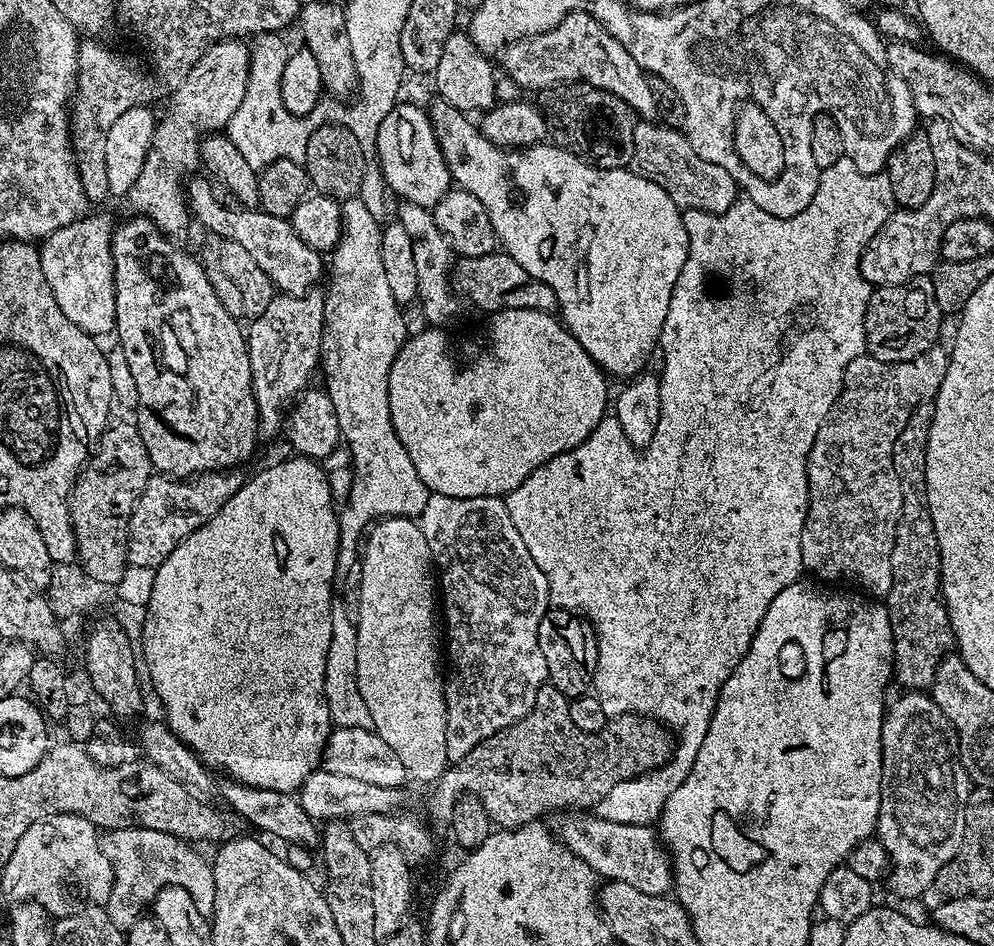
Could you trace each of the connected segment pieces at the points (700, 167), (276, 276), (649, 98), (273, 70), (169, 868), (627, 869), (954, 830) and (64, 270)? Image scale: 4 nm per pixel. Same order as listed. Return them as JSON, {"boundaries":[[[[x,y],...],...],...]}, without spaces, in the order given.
{"boundaries":[[[[654,122],[650,128],[640,128],[636,124],[634,132],[656,132],[656,144],[668,144],[668,190],[670,198],[681,210],[693,208],[699,212],[725,212],[738,199],[738,185],[733,176],[726,174],[722,166],[698,158],[694,146],[690,146],[687,135],[680,130],[669,130]]],[[[192,178],[186,184],[186,199],[191,215],[211,235],[219,236],[221,240],[239,242],[248,253],[254,257],[254,262],[266,270],[273,285],[281,293],[290,296],[303,296],[305,292],[313,291],[320,280],[321,253],[311,248],[292,229],[291,219],[275,216],[263,210],[253,210],[248,206],[227,208],[222,202],[214,202],[214,190],[209,181]]],[[[571,12],[558,26],[526,40],[518,40],[503,49],[504,72],[520,88],[543,90],[553,84],[579,82],[612,92],[631,106],[641,121],[657,119],[656,92],[650,90],[649,73],[626,51],[626,46],[614,38],[590,14]]],[[[265,32],[255,37],[256,45],[251,45],[252,61],[250,78],[246,86],[246,98],[238,106],[238,114],[230,118],[226,135],[238,146],[242,158],[250,162],[257,170],[264,169],[275,160],[303,161],[306,154],[306,142],[310,138],[314,124],[311,119],[292,116],[286,110],[280,93],[282,70],[290,55],[290,48],[284,45],[283,35]]],[[[113,828],[105,831],[102,836],[104,853],[112,864],[112,889],[110,898],[106,902],[108,917],[122,930],[127,930],[145,915],[146,909],[155,900],[156,896],[163,888],[178,886],[190,894],[194,906],[203,916],[211,917],[215,911],[215,888],[214,870],[209,857],[203,856],[200,852],[195,852],[193,845],[187,840],[180,840],[177,836],[166,834],[162,830],[146,830],[145,828]]],[[[561,810],[546,820],[548,830],[605,881],[627,882],[642,894],[668,896],[673,891],[672,858],[657,829],[646,824],[610,822],[592,810]]],[[[908,690],[900,695],[904,696],[898,697],[893,704],[891,701],[882,726],[882,802],[880,803],[875,835],[882,842],[882,846],[886,846],[886,854],[890,861],[890,871],[886,877],[886,884],[892,887],[894,895],[901,896],[904,900],[912,900],[915,896],[916,899],[923,897],[926,886],[930,886],[930,882],[934,882],[938,870],[942,870],[942,866],[946,866],[946,862],[950,862],[950,858],[954,858],[954,854],[958,854],[958,846],[962,846],[962,838],[966,830],[966,810],[974,791],[974,785],[968,778],[968,771],[960,761],[960,739],[950,722],[950,718],[946,718],[946,714],[942,714],[942,710],[932,701],[931,695],[927,691],[913,692]]],[[[86,214],[70,226],[62,226],[39,245],[42,270],[58,306],[74,326],[103,338],[116,331],[116,278],[112,261],[114,220]]]]}

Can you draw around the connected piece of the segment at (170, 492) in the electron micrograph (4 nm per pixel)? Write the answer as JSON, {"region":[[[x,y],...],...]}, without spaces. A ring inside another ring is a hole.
{"region":[[[240,470],[202,472],[192,479],[173,478],[154,474],[148,479],[146,490],[138,498],[128,523],[128,563],[133,569],[154,570],[194,530],[214,518],[222,506],[245,482]]]}

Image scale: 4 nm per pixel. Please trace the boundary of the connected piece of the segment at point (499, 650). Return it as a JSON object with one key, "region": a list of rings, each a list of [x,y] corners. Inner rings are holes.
{"region":[[[433,492],[429,501],[426,502],[426,508],[422,510],[418,517],[418,523],[426,542],[430,546],[432,563],[438,573],[438,588],[442,593],[442,624],[446,629],[447,636],[446,664],[447,667],[448,664],[452,667],[449,672],[447,669],[444,685],[444,701],[448,711],[446,714],[446,754],[449,761],[455,762],[466,758],[466,754],[470,754],[470,750],[474,750],[474,746],[478,746],[478,742],[490,738],[490,734],[498,734],[498,730],[521,720],[532,709],[538,690],[548,680],[546,658],[542,658],[542,646],[538,642],[538,626],[550,607],[548,603],[548,583],[546,582],[546,574],[542,574],[542,570],[538,570],[538,562],[534,562],[534,558],[530,558],[530,550],[526,550],[526,542],[522,542],[522,534],[518,534],[514,522],[510,522],[510,514],[506,510],[503,499],[499,496],[450,498]]]}

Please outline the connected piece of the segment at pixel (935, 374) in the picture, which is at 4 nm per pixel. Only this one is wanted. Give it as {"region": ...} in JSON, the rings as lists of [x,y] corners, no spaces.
{"region":[[[937,346],[918,354],[918,358],[910,358],[906,362],[883,364],[878,362],[878,358],[865,354],[854,358],[850,362],[850,366],[846,366],[844,385],[840,391],[838,402],[833,406],[832,413],[822,422],[822,426],[814,438],[814,446],[808,455],[808,513],[804,519],[804,529],[802,530],[802,562],[809,573],[813,572],[811,575],[817,581],[835,582],[837,585],[844,584],[840,586],[851,586],[853,589],[863,590],[865,593],[884,592],[884,588],[888,588],[890,583],[888,581],[888,548],[892,548],[892,528],[895,528],[896,512],[900,512],[900,488],[896,488],[896,476],[892,476],[892,468],[888,468],[888,463],[892,461],[894,442],[898,442],[898,434],[902,434],[902,426],[906,426],[912,411],[920,404],[935,401],[938,386],[942,386],[942,378],[946,378],[949,359],[949,349]]]}

